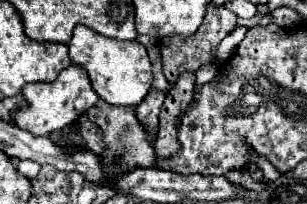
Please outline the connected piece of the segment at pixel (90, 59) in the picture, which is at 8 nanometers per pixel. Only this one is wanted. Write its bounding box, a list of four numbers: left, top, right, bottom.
[69,26,151,106]

